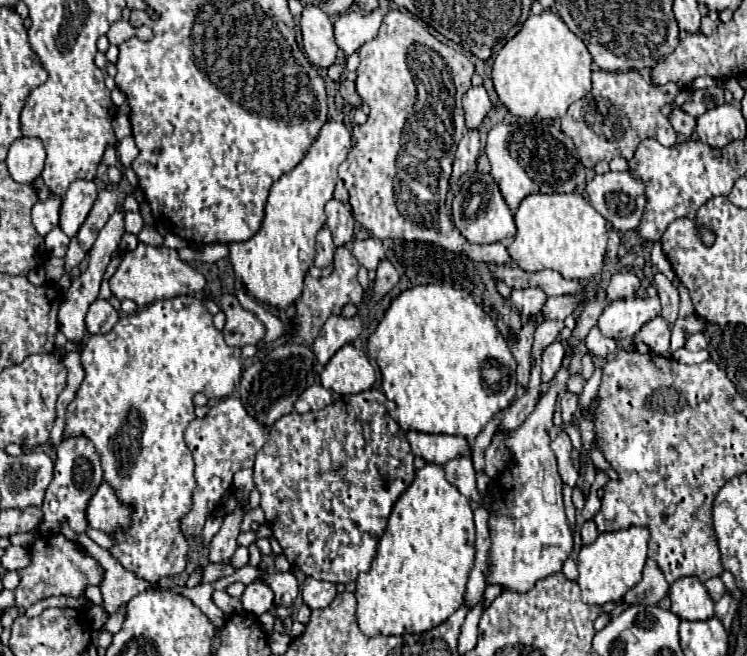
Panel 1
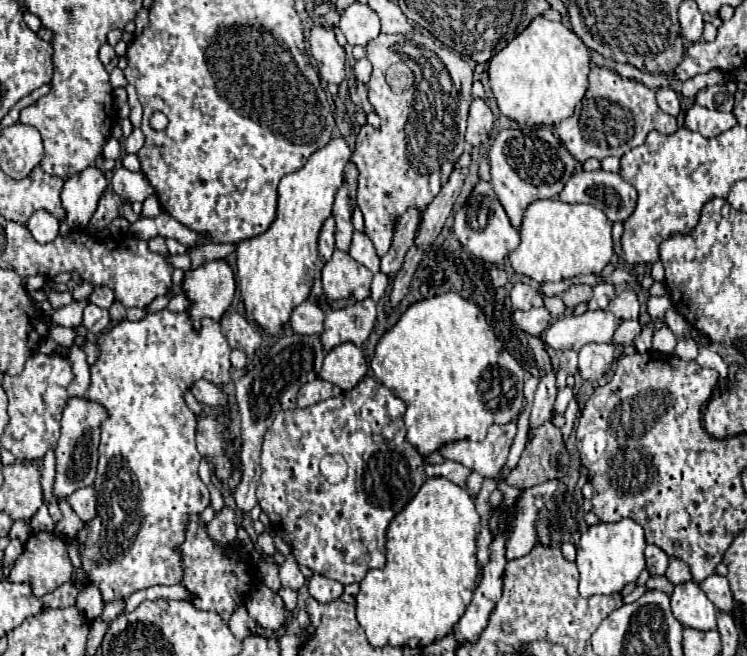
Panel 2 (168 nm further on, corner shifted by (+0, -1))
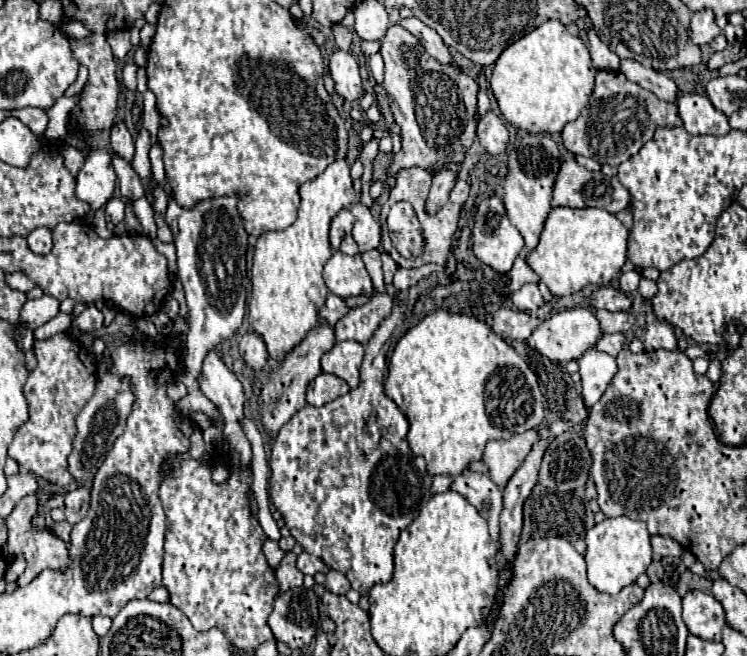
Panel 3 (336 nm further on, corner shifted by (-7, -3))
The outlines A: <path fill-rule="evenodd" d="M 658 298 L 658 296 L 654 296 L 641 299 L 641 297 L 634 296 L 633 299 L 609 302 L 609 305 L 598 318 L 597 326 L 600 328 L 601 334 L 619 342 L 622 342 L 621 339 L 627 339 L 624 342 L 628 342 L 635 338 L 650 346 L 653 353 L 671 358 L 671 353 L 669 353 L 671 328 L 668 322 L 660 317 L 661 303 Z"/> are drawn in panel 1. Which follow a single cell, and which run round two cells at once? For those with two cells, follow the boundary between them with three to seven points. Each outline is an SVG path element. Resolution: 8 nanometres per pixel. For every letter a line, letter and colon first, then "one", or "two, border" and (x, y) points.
A: two, border (659, 316), (656, 315), (650, 318), (635, 333), (635, 337)

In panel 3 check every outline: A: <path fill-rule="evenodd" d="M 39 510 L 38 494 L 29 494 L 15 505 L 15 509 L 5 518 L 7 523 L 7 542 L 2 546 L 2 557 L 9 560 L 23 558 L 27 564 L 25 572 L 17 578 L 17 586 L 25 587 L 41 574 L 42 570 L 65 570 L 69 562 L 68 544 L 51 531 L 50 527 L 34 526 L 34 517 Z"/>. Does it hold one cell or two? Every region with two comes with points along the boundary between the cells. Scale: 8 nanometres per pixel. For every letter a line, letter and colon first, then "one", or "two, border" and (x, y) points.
A: one

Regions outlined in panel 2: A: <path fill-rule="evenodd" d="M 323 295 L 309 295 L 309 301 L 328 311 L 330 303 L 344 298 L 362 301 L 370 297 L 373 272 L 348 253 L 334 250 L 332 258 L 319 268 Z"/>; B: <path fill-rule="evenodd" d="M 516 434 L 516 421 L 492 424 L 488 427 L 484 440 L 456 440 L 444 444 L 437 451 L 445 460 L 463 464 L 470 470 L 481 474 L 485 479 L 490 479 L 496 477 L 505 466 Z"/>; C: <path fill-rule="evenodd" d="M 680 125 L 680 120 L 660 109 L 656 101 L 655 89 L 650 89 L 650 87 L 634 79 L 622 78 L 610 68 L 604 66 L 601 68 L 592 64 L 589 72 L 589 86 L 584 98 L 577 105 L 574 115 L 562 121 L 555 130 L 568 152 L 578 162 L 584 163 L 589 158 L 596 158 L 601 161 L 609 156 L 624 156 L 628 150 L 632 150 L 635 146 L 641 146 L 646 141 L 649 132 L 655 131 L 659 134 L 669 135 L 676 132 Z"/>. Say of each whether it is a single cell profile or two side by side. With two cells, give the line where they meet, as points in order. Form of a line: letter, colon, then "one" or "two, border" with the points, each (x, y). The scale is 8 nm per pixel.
A: one
B: one
C: one

